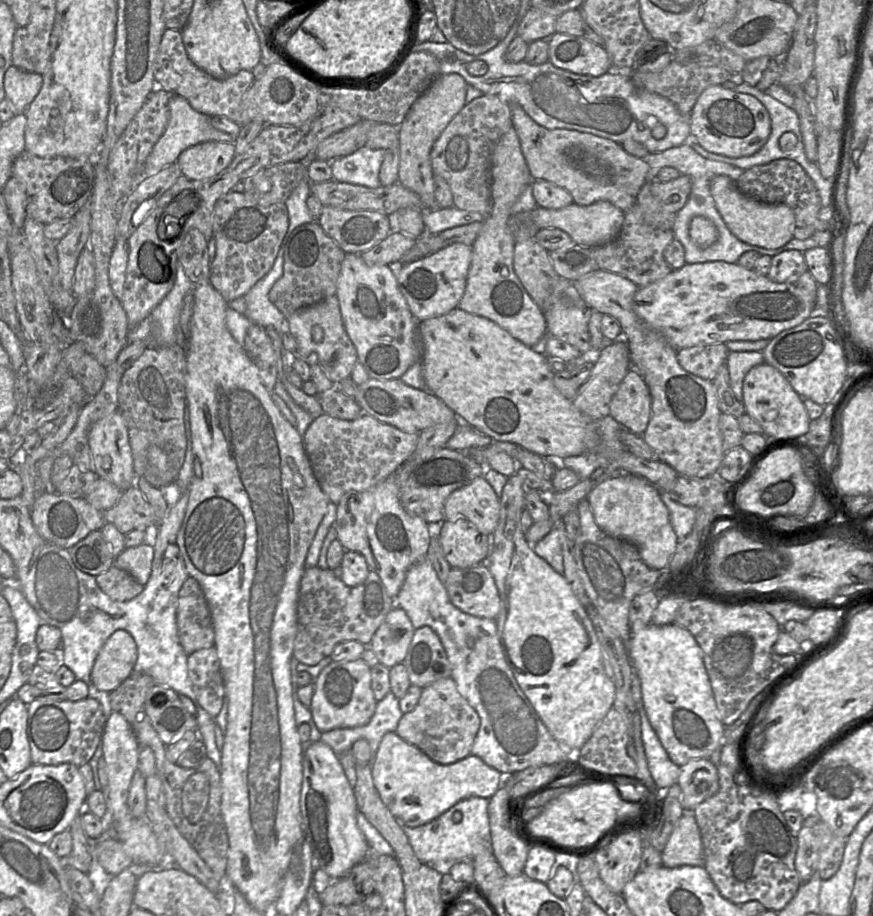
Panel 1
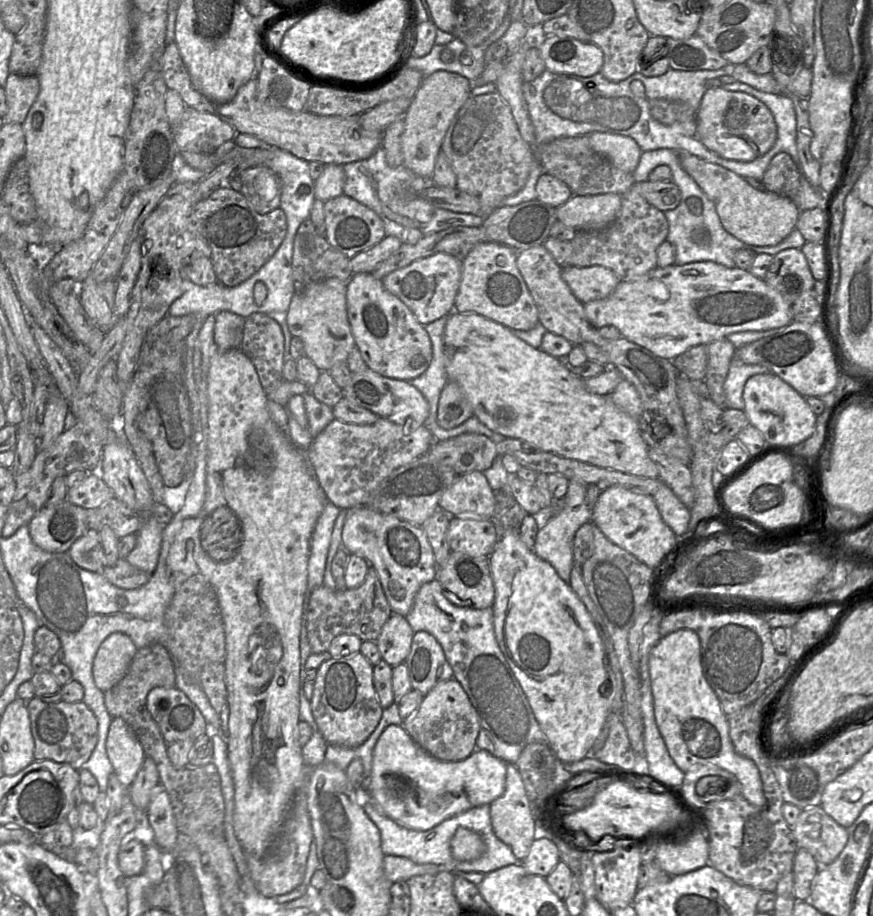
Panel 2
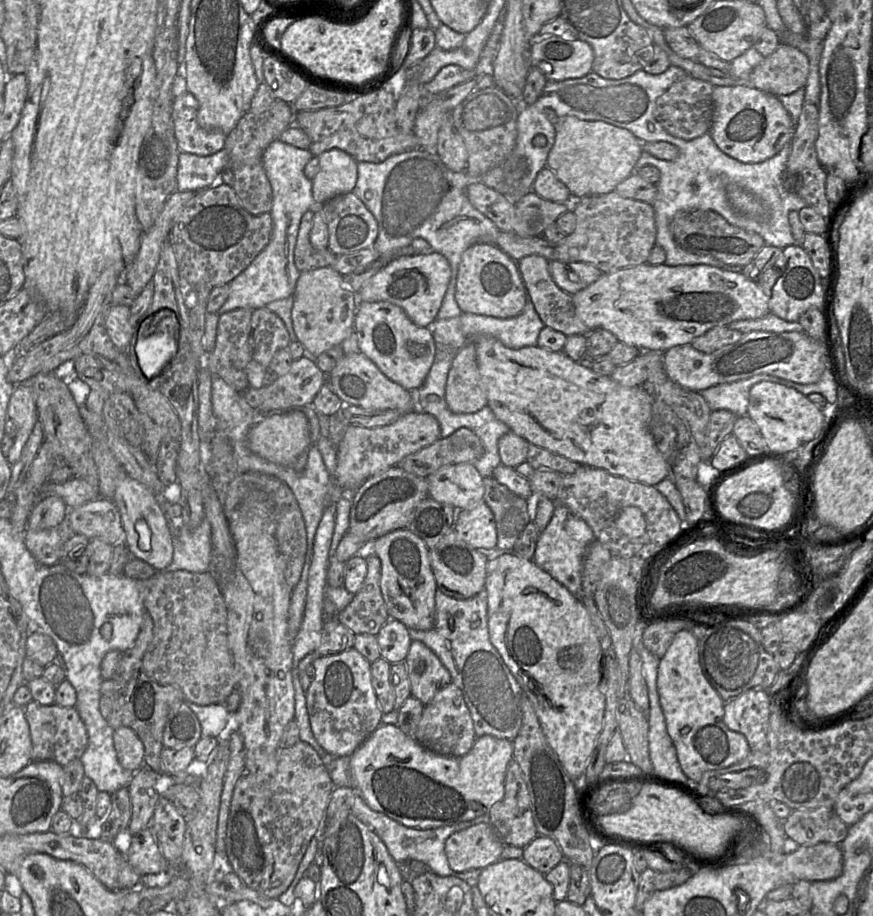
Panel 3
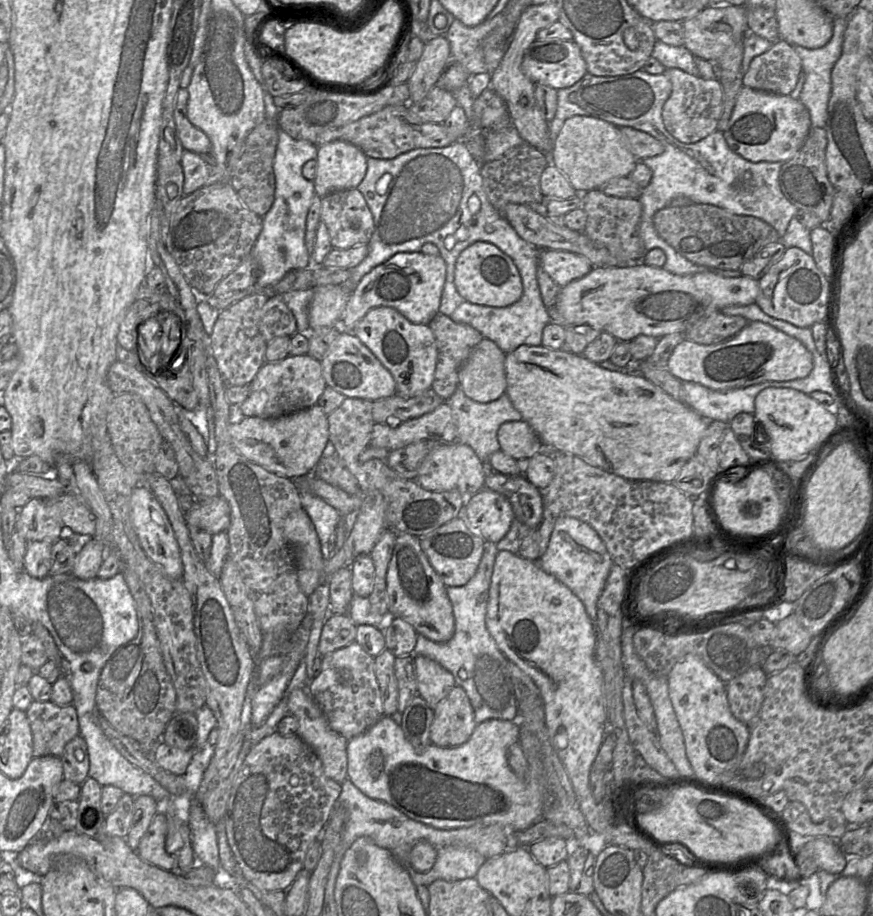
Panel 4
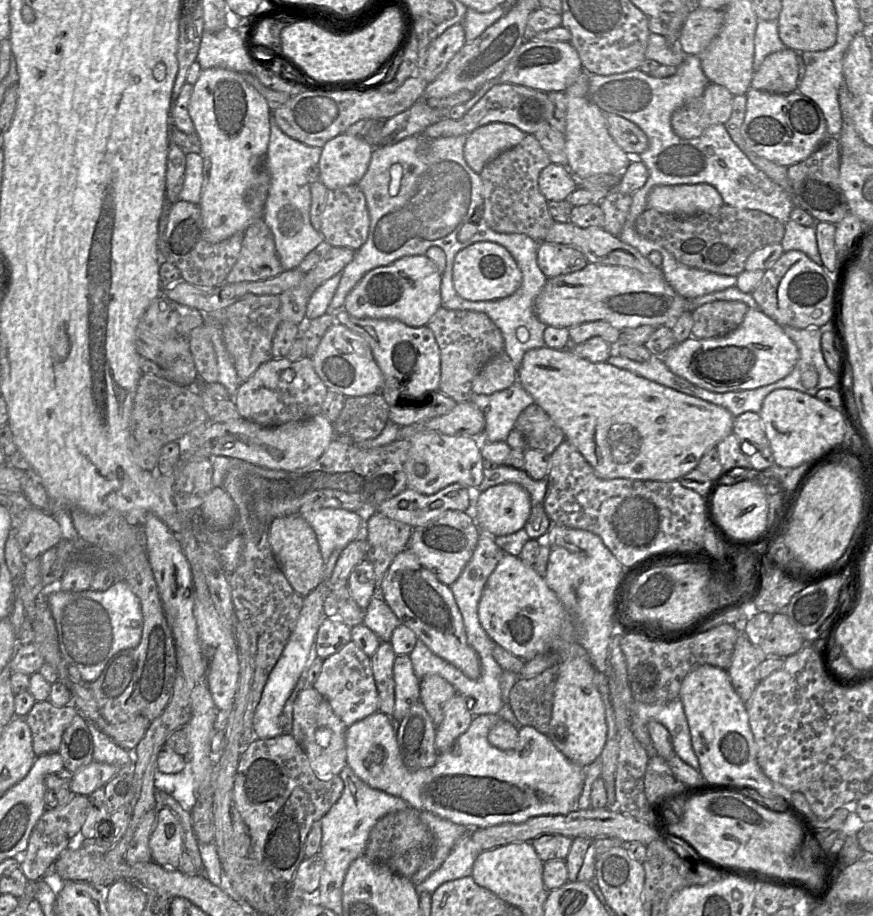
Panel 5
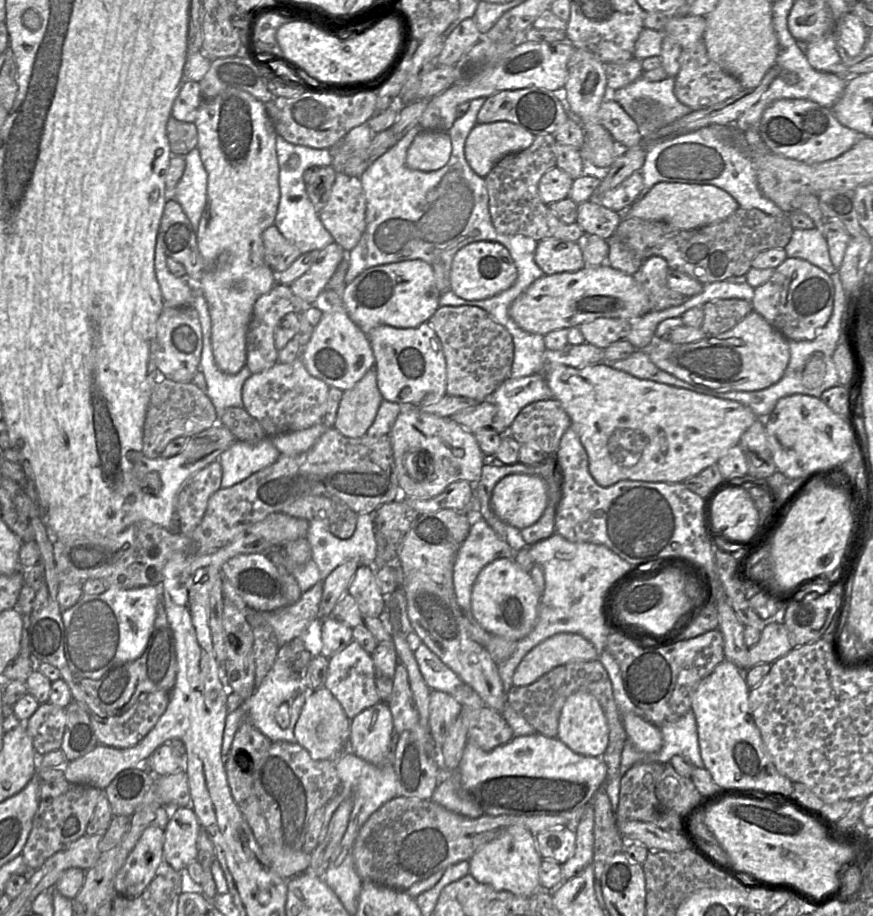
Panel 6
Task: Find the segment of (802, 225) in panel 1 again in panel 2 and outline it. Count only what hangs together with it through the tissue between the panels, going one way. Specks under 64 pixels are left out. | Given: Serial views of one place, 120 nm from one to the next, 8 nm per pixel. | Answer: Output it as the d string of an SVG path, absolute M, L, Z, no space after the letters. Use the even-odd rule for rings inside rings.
M777 154L770 162L760 181L763 189L794 200L800 189L801 174L791 156Z

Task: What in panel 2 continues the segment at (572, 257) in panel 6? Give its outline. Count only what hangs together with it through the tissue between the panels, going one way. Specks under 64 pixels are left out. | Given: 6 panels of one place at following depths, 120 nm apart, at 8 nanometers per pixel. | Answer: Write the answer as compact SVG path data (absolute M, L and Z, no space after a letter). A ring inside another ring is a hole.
M604 266L561 267L561 275L574 296L583 304L608 297L620 282L620 278Z

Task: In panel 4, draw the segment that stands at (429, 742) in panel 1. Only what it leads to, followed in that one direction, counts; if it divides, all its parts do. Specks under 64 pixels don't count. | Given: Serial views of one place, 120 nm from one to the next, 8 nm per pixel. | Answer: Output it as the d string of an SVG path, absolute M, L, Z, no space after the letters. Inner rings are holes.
M458 685L433 709L431 745L457 747L467 742L476 727L470 700Z

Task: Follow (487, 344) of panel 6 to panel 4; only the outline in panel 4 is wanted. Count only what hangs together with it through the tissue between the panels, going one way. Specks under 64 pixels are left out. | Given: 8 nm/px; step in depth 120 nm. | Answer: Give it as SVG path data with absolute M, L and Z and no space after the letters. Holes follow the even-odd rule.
M437 314L428 324L437 343L437 363L431 389L444 400L449 399L459 387L459 370L470 355L471 350L484 337L468 324L457 323L450 316Z

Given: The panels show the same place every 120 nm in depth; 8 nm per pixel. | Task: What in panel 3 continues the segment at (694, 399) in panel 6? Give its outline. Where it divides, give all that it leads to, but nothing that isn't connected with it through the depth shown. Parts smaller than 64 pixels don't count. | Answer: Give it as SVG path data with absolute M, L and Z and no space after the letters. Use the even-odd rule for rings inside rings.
M490 336L469 340L473 340L476 347L480 376L486 386L487 406L510 431L531 444L581 465L604 469L635 482L656 486L669 477L667 460L650 431L654 398L644 387L623 386L610 376L595 373L586 363L572 360L564 351L554 352L539 346L513 349Z

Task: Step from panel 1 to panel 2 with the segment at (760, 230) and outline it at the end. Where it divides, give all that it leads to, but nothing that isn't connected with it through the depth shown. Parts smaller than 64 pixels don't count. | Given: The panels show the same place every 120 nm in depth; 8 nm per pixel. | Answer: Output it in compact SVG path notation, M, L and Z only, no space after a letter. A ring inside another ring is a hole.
M679 151L682 168L715 204L724 229L747 245L776 246L794 229L800 215L795 203L784 196L752 187L743 177L717 164L704 161L687 151Z

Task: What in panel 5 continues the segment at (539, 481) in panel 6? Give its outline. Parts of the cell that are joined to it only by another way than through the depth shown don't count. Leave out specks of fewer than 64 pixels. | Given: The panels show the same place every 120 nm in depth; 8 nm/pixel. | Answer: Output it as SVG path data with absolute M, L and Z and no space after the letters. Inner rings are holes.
M515 483L498 484L480 493L476 523L493 537L513 534L524 528L531 512L528 492Z

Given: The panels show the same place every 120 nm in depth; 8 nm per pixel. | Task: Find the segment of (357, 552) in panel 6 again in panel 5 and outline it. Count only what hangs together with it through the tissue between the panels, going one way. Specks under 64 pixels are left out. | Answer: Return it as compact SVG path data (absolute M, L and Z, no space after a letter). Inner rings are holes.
M303 506L299 511L315 531L325 561L334 550L343 550L359 538L363 519L356 511L321 506Z

